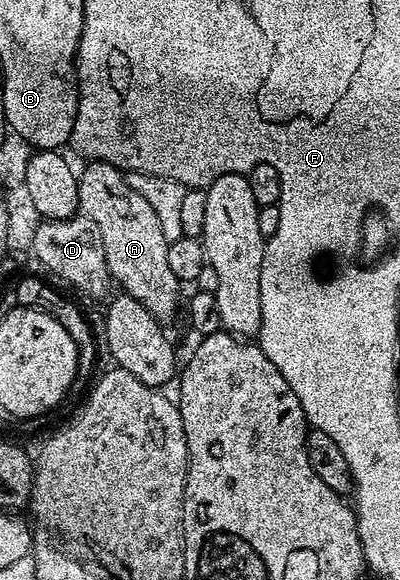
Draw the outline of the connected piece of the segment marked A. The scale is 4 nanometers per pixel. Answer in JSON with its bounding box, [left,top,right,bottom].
[78,161,182,324]

